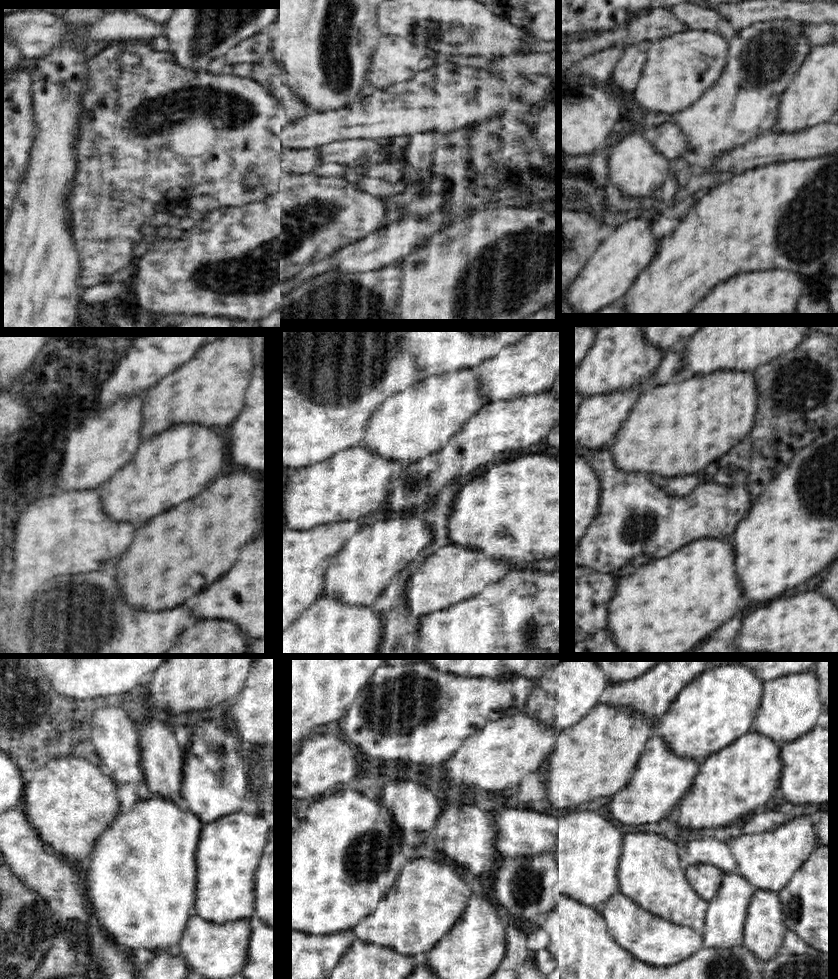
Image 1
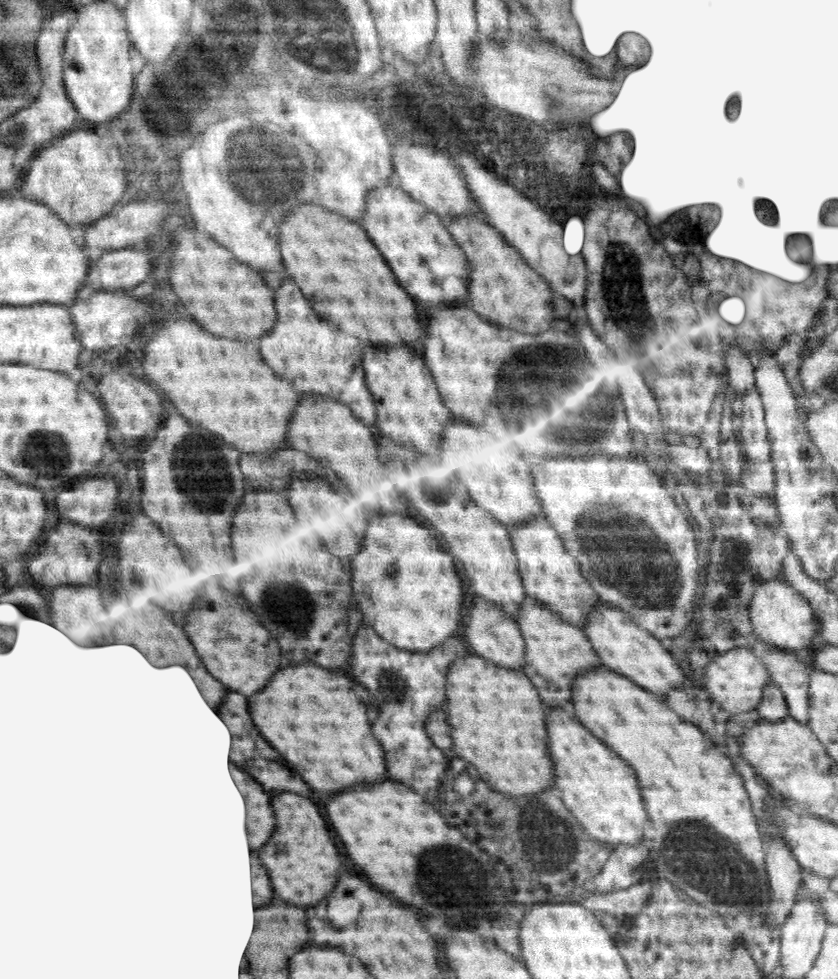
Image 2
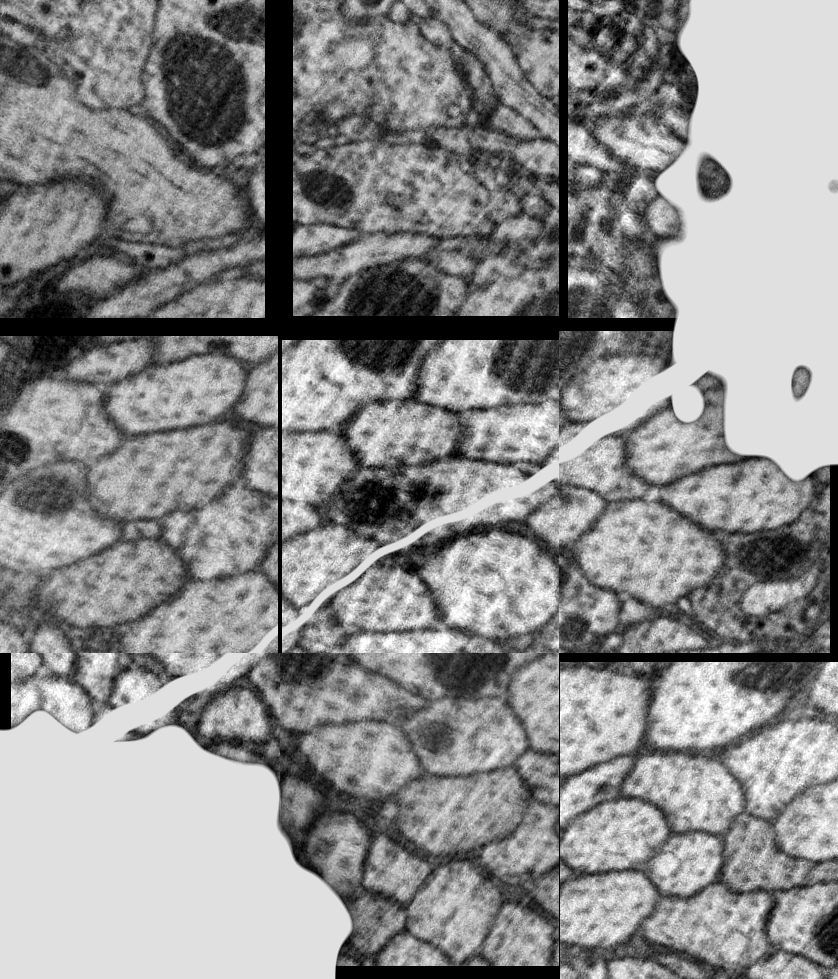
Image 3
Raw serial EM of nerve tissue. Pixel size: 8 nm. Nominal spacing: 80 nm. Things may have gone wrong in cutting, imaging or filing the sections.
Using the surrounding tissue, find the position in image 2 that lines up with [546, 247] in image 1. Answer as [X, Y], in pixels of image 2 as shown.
[668, 601]

